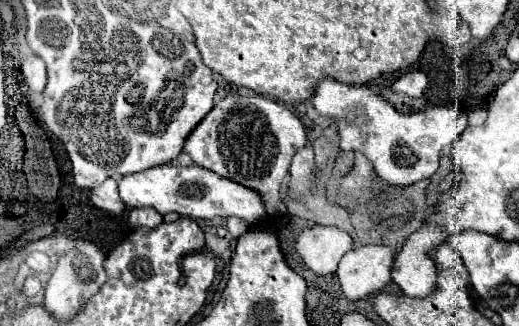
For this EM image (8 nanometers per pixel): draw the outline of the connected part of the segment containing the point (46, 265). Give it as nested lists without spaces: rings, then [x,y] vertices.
[[[34,252],[26,258],[26,264],[34,270],[34,272],[50,272],[52,270],[52,260],[50,256],[42,254],[42,252]]]

